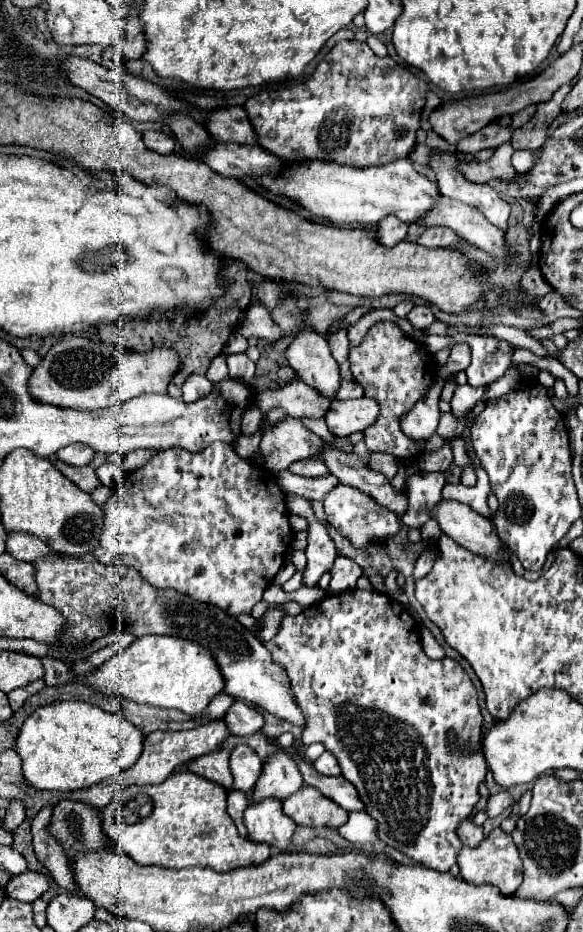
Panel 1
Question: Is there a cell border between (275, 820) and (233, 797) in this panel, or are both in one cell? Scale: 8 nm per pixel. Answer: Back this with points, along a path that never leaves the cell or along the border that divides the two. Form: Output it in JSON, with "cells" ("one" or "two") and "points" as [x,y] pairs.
{"cells":"two","points":[[245,793],[246,807],[243,813],[243,821],[247,828],[248,838]]}

